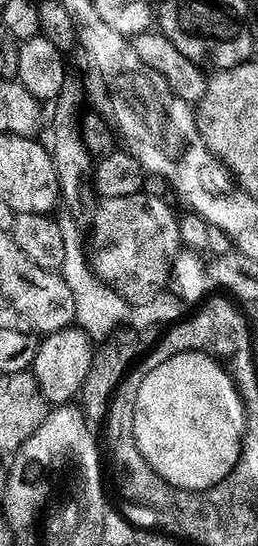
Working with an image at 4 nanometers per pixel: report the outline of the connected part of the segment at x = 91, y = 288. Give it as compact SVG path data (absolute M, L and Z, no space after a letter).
M62 205L56 206L53 217L60 226L65 248L64 260L58 272L65 285L72 290L76 326L82 328L93 341L102 341L124 324L122 321L129 315L129 305L115 290L104 285L91 269L85 248L85 231L81 229L82 220Z

